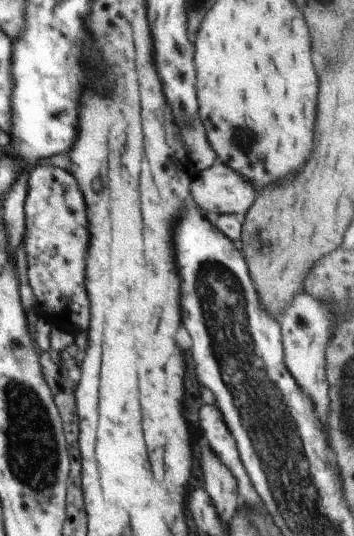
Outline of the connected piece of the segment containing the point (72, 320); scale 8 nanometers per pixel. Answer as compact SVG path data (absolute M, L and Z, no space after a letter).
M34 165L29 172L28 190L24 205L25 233L28 259L28 280L36 296L39 318L58 325L60 329L76 335L89 328L90 303L85 287L86 255L90 240L86 203L74 175L63 168L50 165Z

